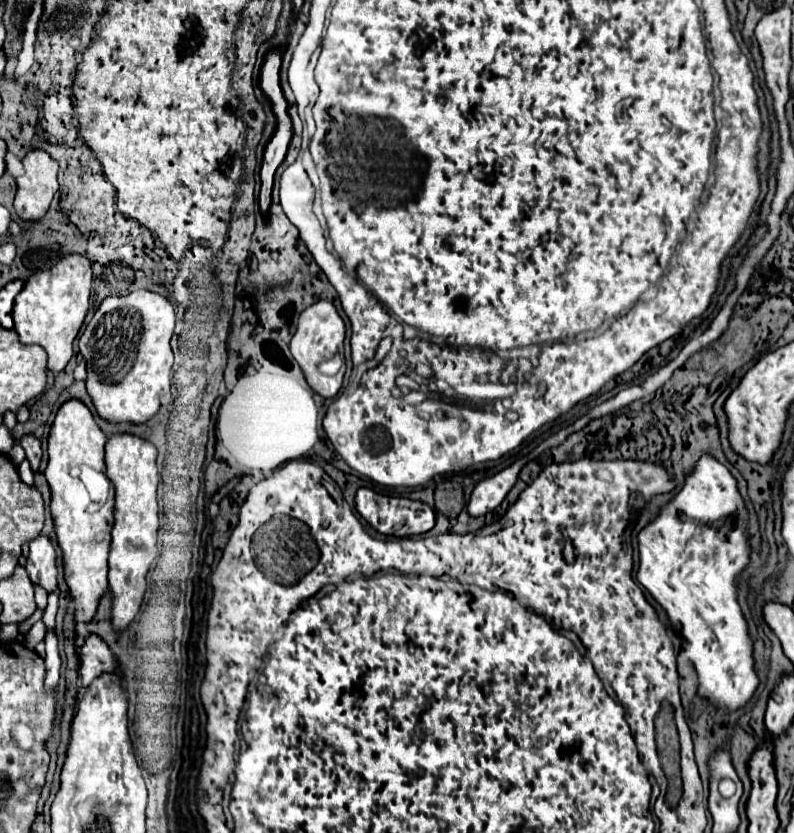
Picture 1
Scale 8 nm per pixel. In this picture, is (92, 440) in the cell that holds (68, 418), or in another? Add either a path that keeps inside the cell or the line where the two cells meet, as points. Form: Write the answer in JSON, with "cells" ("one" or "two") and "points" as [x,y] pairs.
{"cells":"one","points":[[90,444]]}

